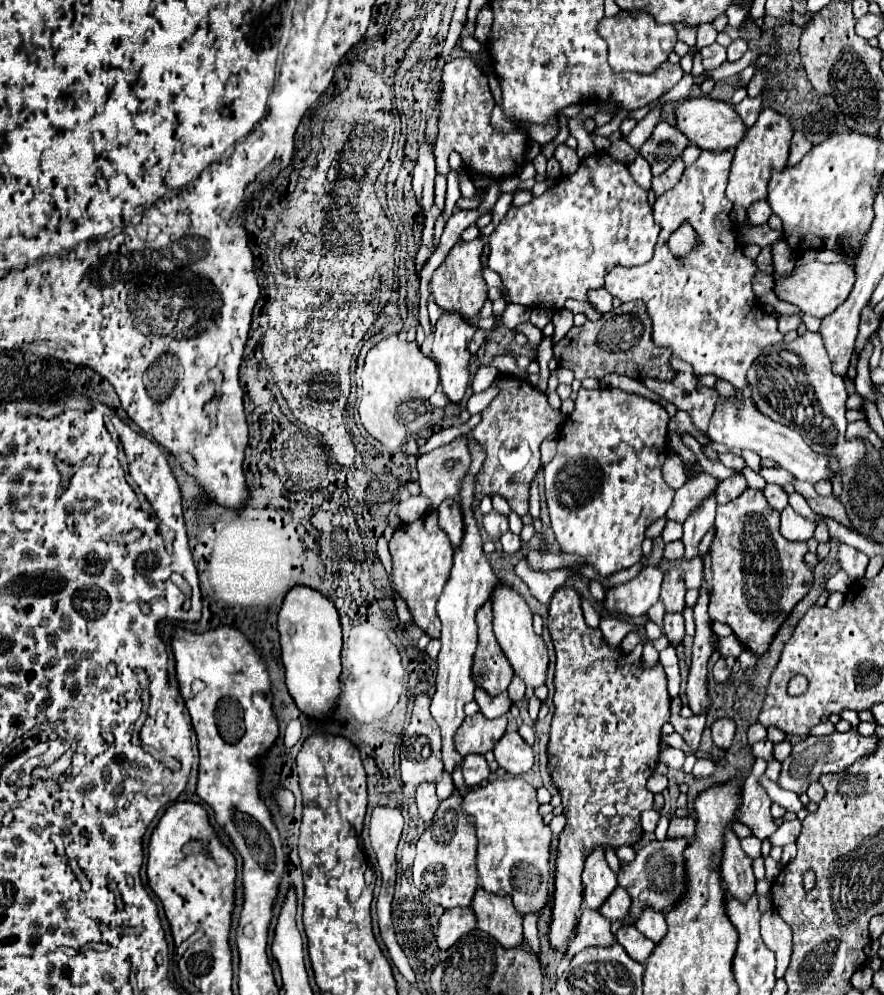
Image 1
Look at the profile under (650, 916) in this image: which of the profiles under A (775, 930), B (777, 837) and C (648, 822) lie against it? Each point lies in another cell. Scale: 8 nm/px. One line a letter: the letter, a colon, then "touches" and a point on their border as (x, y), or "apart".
A: apart
B: apart
C: apart

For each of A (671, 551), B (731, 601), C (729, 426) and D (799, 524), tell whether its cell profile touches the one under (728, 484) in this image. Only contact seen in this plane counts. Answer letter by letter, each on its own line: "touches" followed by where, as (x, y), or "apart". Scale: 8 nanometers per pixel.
A: apart
B: touches (733, 499)
C: apart
D: apart

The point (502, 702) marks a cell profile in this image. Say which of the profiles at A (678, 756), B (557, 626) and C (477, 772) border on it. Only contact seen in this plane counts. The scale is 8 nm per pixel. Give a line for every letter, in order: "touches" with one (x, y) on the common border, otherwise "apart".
A: apart
B: apart
C: apart

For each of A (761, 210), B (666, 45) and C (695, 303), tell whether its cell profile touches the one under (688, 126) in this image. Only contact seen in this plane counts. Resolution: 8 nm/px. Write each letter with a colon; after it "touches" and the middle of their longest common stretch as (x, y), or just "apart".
A: apart
B: apart
C: touches (719, 152)

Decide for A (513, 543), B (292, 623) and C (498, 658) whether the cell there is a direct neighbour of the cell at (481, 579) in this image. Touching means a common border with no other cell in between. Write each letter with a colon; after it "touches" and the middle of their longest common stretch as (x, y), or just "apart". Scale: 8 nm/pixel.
A: apart
B: apart
C: touches (476, 644)

